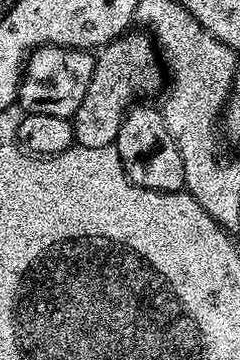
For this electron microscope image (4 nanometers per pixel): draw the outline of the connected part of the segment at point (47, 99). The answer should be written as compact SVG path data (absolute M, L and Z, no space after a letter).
M41 46L25 59L21 82L17 85L17 102L25 114L42 114L72 119L87 96L95 58L87 50L69 50L65 46Z

